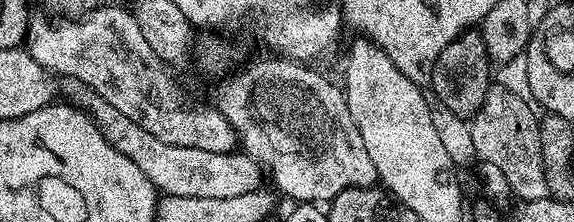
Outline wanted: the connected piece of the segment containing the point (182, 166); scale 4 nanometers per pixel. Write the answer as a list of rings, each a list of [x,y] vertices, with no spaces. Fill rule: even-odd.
[[[73,79],[64,85],[64,97],[69,104],[82,109],[100,127],[104,139],[120,151],[120,155],[128,155],[144,175],[154,184],[159,194],[168,196],[187,196],[189,198],[235,198],[245,192],[256,192],[263,188],[264,170],[257,161],[253,161],[245,151],[217,153],[216,151],[200,151],[200,147],[180,147],[172,143],[164,143],[153,135],[148,135],[144,127],[136,127],[132,119],[127,119],[108,99],[96,95],[84,83]]]

